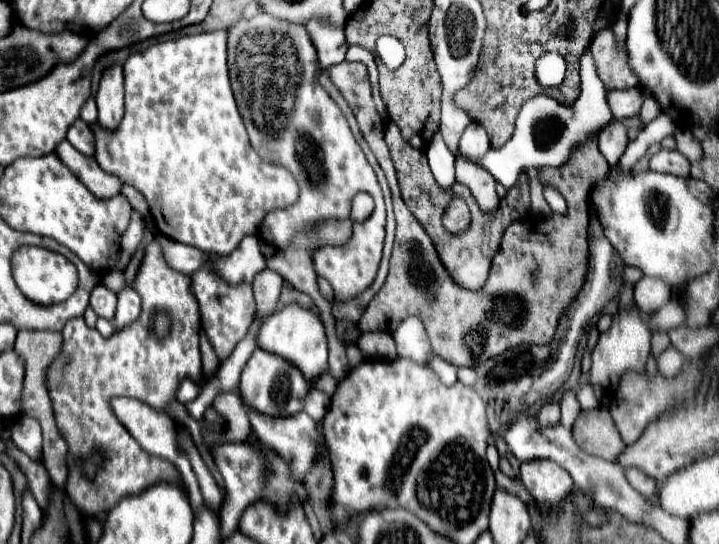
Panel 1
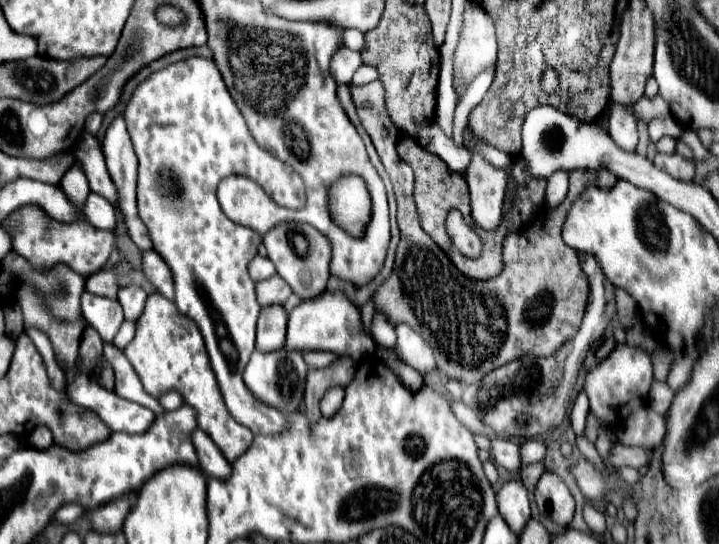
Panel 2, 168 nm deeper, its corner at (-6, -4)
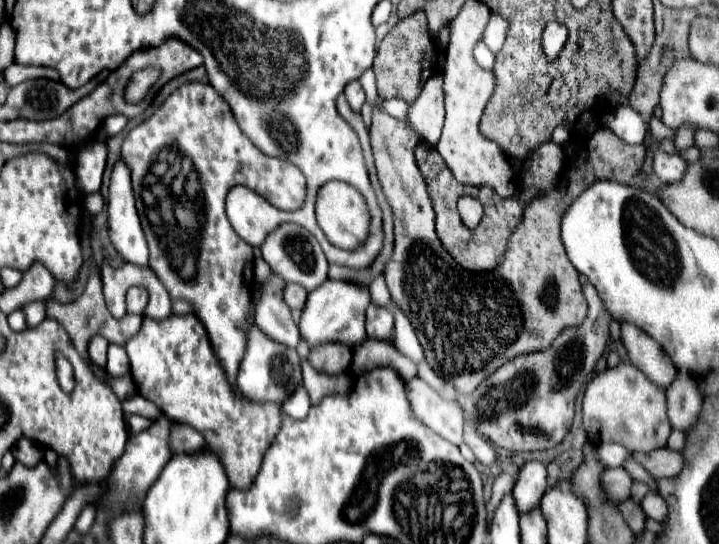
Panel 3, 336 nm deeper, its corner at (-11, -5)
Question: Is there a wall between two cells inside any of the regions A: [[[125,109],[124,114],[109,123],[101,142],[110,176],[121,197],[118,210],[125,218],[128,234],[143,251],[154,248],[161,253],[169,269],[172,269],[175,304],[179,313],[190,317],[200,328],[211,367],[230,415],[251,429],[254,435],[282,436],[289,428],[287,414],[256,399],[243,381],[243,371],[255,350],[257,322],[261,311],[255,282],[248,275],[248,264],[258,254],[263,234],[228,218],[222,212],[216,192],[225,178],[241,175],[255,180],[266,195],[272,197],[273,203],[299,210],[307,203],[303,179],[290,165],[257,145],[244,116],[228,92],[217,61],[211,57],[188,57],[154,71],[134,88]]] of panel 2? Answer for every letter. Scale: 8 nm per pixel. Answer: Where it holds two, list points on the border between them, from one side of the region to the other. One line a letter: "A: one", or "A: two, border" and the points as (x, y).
A: two, border (124, 114), (127, 132), (137, 160), (136, 212), (148, 230), (153, 247)

